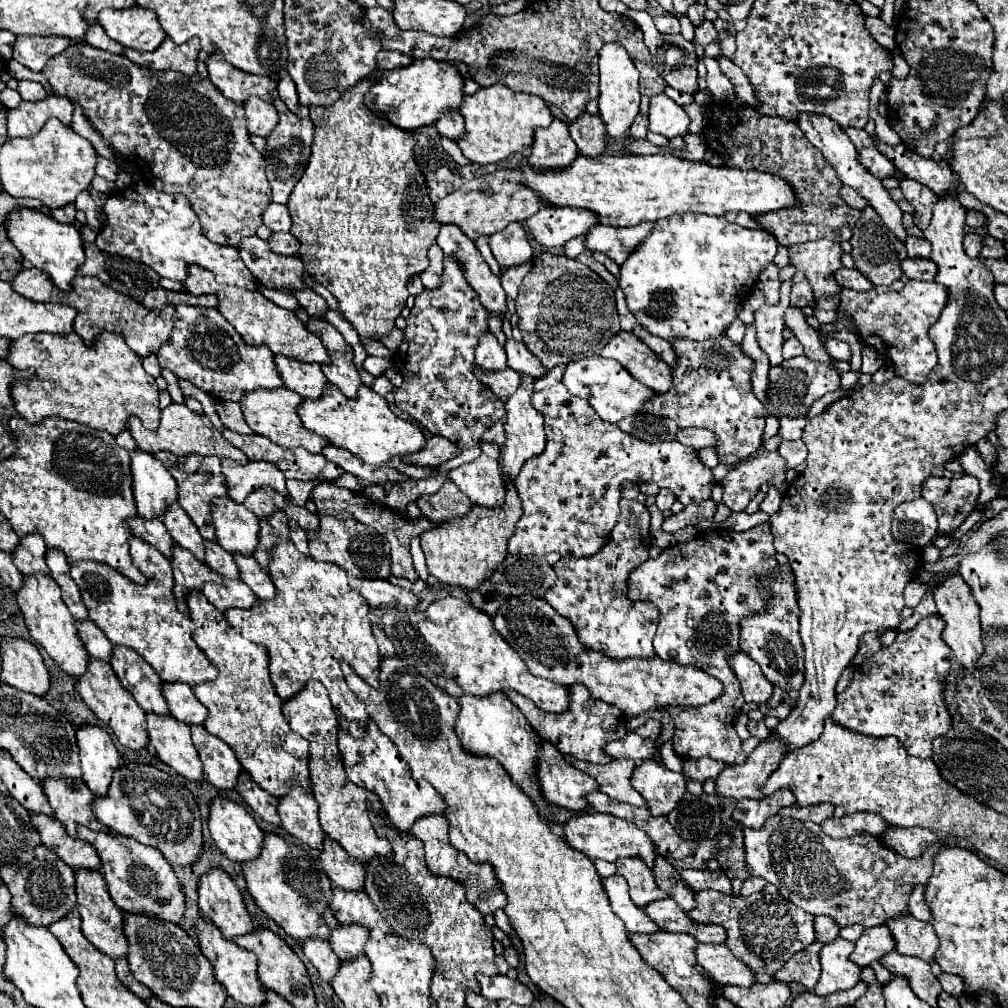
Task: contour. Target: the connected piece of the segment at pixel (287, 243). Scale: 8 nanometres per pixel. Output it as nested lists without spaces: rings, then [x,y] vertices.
[[[276,232],[270,238],[270,248],[272,248],[272,252],[284,254],[284,256],[294,256],[294,254],[298,254],[300,244],[298,244],[294,234],[290,234],[290,232]]]

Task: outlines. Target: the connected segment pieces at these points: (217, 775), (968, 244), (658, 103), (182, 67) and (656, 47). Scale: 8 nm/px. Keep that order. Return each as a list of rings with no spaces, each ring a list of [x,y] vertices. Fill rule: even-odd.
[[[192,726],[192,742],[204,764],[204,778],[222,792],[228,788],[234,790],[242,766],[226,742],[206,732],[204,726]]]
[[[968,232],[964,236],[964,250],[970,252],[970,256],[978,256],[980,254],[980,248],[982,248],[982,236],[976,234],[976,232]]]
[[[658,94],[650,98],[650,130],[662,134],[666,138],[686,136],[690,118],[682,106],[678,106],[666,94]]]
[[[166,38],[154,52],[134,52],[132,48],[124,50],[124,54],[140,66],[148,66],[152,70],[174,70],[184,76],[198,74],[196,72],[198,52],[200,52],[198,38],[190,38],[184,44],[174,44],[170,38]]]
[[[628,10],[626,12],[628,18],[632,18],[644,32],[644,44],[648,46],[650,54],[652,54],[652,62],[654,66],[658,68],[658,74],[666,80],[668,86],[680,90],[680,92],[686,92],[686,94],[696,94],[698,92],[698,70],[696,70],[696,64],[698,64],[698,56],[694,52],[694,44],[688,42],[682,34],[678,36],[670,36],[670,34],[662,34],[656,30],[654,26],[654,20],[648,12],[642,12],[642,10]]]

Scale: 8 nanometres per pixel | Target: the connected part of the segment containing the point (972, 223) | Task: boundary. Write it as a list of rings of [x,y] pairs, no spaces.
[[[966,210],[966,224],[972,230],[978,230],[984,222],[986,222],[986,216],[982,212],[978,212],[978,210]]]

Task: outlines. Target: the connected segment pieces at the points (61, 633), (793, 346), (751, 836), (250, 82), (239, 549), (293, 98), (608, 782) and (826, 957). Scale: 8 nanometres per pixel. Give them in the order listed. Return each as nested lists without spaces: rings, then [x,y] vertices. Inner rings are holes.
[[[42,574],[24,576],[24,586],[16,592],[16,598],[18,598],[20,610],[24,614],[24,622],[30,630],[30,636],[36,640],[36,644],[40,644],[66,674],[70,674],[74,678],[82,676],[88,668],[90,656],[86,652],[86,646],[82,644],[82,638],[78,636],[76,620],[68,612],[58,584],[54,584],[54,580],[50,576],[42,576]]]
[[[790,338],[790,340],[786,340],[786,342],[784,342],[782,354],[784,354],[784,358],[794,358],[794,356],[800,356],[800,354],[802,354],[802,344],[798,344],[798,340]]]
[[[778,814],[768,818],[760,830],[744,828],[744,844],[750,874],[774,884],[786,900],[808,914],[830,916],[840,926],[862,924],[864,928],[878,926],[882,920],[892,920],[908,910],[914,886],[930,880],[934,852],[942,846],[940,842],[926,850],[924,856],[908,859],[876,836],[834,840],[822,832],[820,824],[790,820]]]
[[[214,52],[208,58],[206,66],[210,72],[210,82],[220,88],[220,92],[228,100],[244,104],[250,96],[258,96],[262,100],[272,102],[272,92],[276,90],[276,82],[272,78],[240,72],[238,68],[228,64],[220,52]]]
[[[228,498],[214,500],[214,526],[218,544],[230,554],[252,556],[258,548],[258,518],[246,510],[244,504],[236,504]]]
[[[284,76],[284,78],[278,80],[278,96],[286,102],[286,106],[288,106],[294,114],[308,118],[308,108],[302,106],[302,104],[298,104],[296,86],[294,86],[294,82],[292,82],[288,76]]]
[[[564,756],[566,762],[570,762],[574,768],[590,774],[600,784],[600,792],[608,794],[612,800],[628,802],[632,806],[646,806],[646,800],[642,800],[640,792],[630,784],[630,776],[634,774],[636,764],[626,758],[616,758],[610,764],[590,764],[584,760],[574,760],[570,756]]]
[[[840,936],[822,946],[822,952],[820,952],[822,976],[816,984],[816,990],[814,990],[816,994],[828,996],[832,992],[848,990],[860,980],[858,964],[850,962],[852,950],[854,950],[854,942],[848,942]]]

